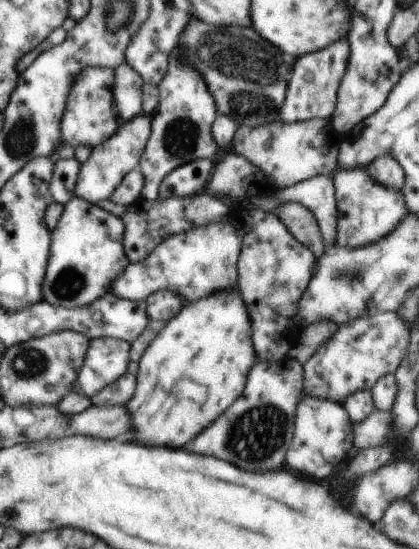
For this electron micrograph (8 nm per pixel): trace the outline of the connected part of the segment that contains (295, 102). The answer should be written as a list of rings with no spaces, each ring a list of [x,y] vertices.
[[[335,42],[325,50],[305,54],[295,62],[293,74],[290,76],[286,99],[281,108],[281,120],[283,122],[301,122],[312,118],[331,119],[337,102],[337,90],[341,84],[341,78],[345,74],[349,60],[349,44],[347,42]]]

